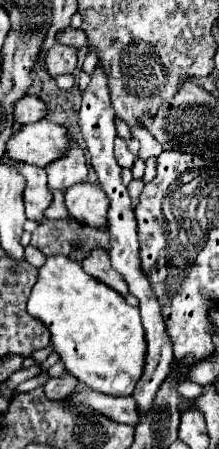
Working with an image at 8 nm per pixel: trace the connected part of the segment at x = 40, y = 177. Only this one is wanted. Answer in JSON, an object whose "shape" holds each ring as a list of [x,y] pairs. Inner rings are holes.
{"shape":[[[22,161],[16,163],[16,169],[26,179],[26,189],[24,189],[26,217],[34,221],[42,221],[42,213],[52,201],[52,193],[48,191],[46,185],[46,171],[38,165],[28,165]]]}

